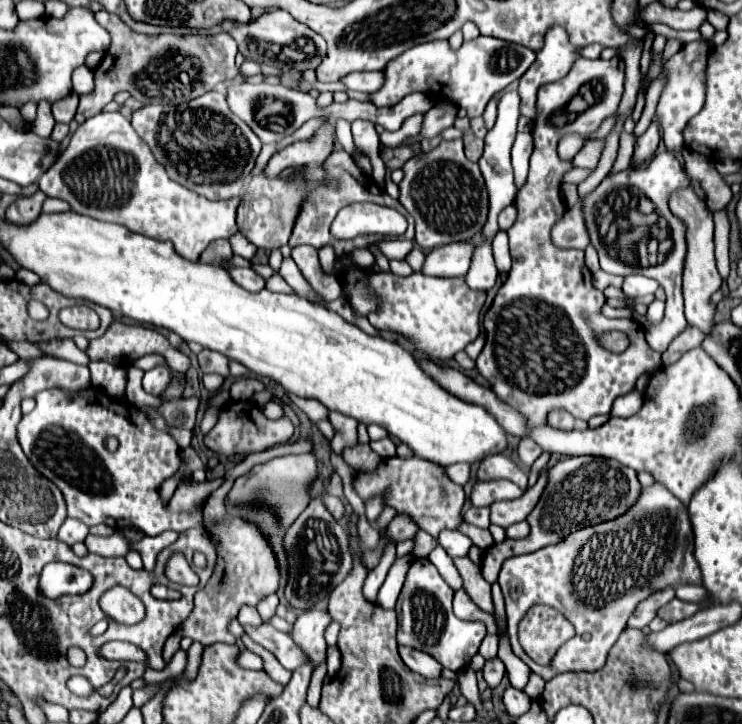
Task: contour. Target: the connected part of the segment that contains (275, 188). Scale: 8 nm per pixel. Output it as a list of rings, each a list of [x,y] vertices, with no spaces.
[[[296,167],[290,177],[268,177],[264,169],[252,177],[246,193],[242,195],[240,207],[238,207],[238,229],[246,235],[248,241],[252,241],[260,249],[280,249],[288,243],[292,235],[292,227],[296,223],[296,215],[300,215],[300,207],[304,205],[304,199],[318,189],[322,183],[328,183],[330,187],[336,187],[336,179],[330,179],[328,173],[324,173],[322,167]]]

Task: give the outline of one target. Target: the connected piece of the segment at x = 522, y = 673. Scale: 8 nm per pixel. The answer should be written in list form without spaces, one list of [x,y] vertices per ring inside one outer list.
[[[498,629],[498,639],[500,639],[500,649],[498,649],[498,657],[504,661],[506,671],[508,671],[508,679],[514,687],[524,689],[528,685],[530,679],[530,667],[514,655],[512,647],[510,647],[510,639],[508,639],[508,631],[506,629]]]

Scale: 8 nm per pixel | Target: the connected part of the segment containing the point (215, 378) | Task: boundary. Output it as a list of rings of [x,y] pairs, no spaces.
[[[204,375],[202,381],[204,381],[204,387],[214,395],[214,393],[220,391],[220,387],[224,383],[224,377],[222,375]]]

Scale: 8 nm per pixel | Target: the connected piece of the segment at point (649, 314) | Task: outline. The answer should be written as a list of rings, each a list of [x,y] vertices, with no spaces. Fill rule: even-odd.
[[[654,299],[650,305],[648,305],[648,311],[646,311],[646,321],[644,321],[644,327],[654,327],[656,323],[660,323],[664,317],[664,301],[658,301]]]

